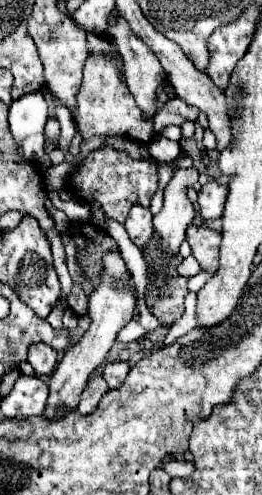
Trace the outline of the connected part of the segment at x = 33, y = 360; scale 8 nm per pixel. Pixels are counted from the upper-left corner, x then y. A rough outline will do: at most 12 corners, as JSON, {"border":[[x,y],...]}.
{"border":[[31,344],[27,360],[37,376],[55,370],[57,352]]}

